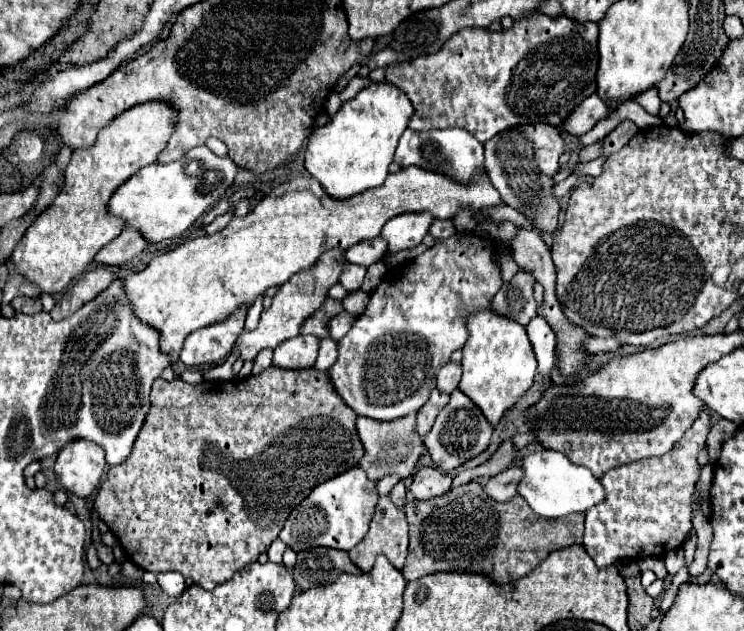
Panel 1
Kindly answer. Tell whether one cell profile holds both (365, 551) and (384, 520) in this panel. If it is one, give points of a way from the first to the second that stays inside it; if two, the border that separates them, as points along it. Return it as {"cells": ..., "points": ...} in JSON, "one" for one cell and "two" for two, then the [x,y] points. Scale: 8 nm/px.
{"cells":"one","points":[[382,538]]}

